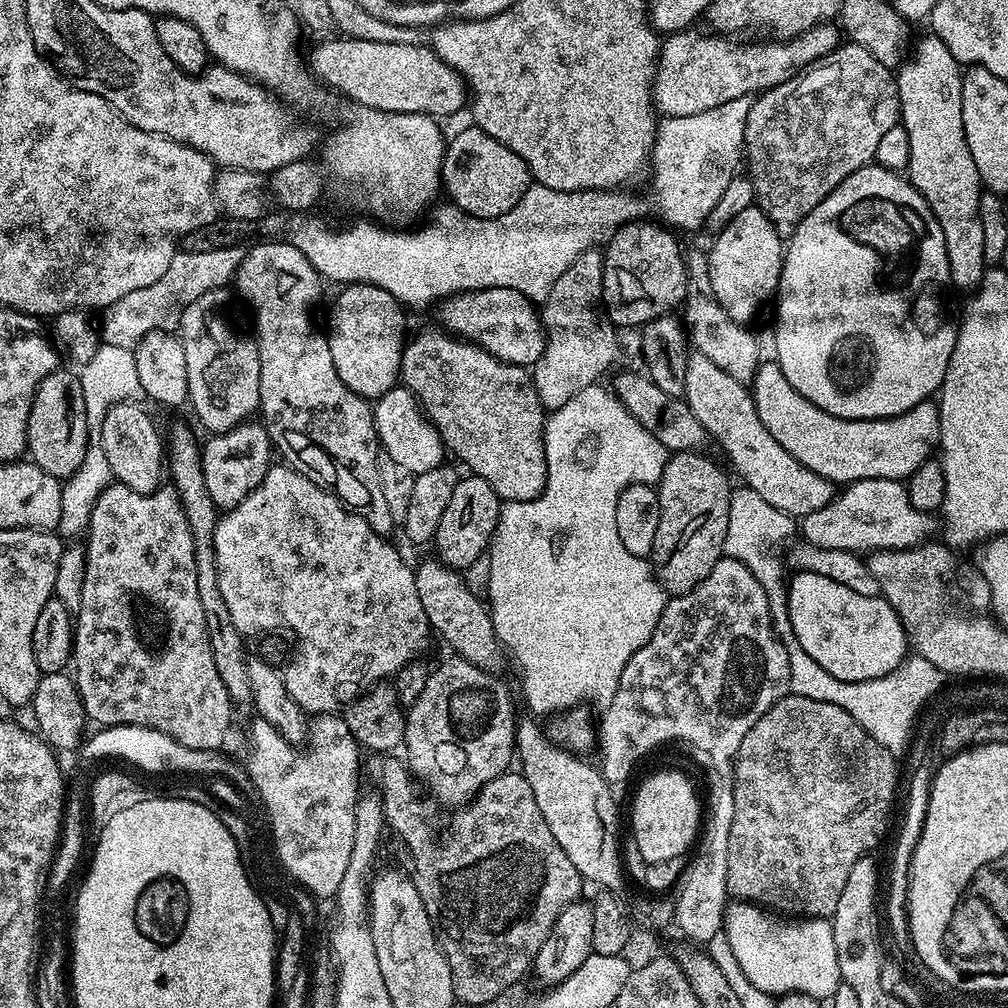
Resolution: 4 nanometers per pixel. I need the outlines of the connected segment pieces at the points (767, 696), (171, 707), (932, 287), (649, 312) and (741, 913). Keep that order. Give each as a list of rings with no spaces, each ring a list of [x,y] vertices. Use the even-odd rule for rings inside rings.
[[[723,555],[718,562],[714,562],[714,570],[710,570],[710,574],[706,574],[706,578],[702,578],[702,582],[698,582],[698,586],[694,586],[694,590],[681,596],[671,597],[665,603],[662,614],[658,618],[658,626],[654,626],[654,634],[650,634],[646,646],[642,646],[633,654],[630,662],[626,662],[626,670],[622,670],[622,678],[618,678],[618,690],[614,690],[614,698],[603,709],[604,717],[601,720],[599,717],[598,720],[598,752],[600,748],[598,769],[610,785],[624,784],[632,772],[632,767],[643,756],[650,755],[655,748],[660,748],[663,744],[685,744],[694,755],[704,756],[701,758],[700,764],[712,775],[714,783],[727,785],[732,778],[738,746],[742,746],[742,738],[746,738],[750,726],[754,726],[754,722],[758,722],[758,718],[762,718],[762,714],[766,714],[766,710],[770,710],[770,706],[777,704],[783,696],[789,695],[789,682],[788,649],[784,647],[772,625],[770,604],[766,602],[766,592],[762,590],[758,578],[754,578],[754,574],[750,574],[750,570],[745,564]]]
[[[115,482],[108,485],[108,488],[98,498],[98,502],[94,506],[94,514],[88,523],[88,530],[86,533],[86,547],[85,554],[85,581],[82,587],[82,604],[81,610],[74,618],[74,635],[72,637],[72,659],[70,661],[71,667],[76,667],[74,671],[74,679],[76,681],[76,688],[80,692],[80,697],[84,703],[84,714],[89,721],[92,720],[96,726],[109,726],[114,727],[122,726],[142,726],[150,727],[154,730],[161,731],[162,734],[169,735],[170,738],[182,746],[190,747],[192,750],[216,750],[221,747],[224,735],[228,732],[228,727],[232,724],[232,708],[234,708],[234,701],[226,694],[226,686],[222,686],[222,678],[218,678],[218,669],[214,667],[214,654],[210,654],[210,638],[206,630],[206,614],[202,614],[202,601],[198,598],[198,570],[194,564],[194,537],[190,534],[190,522],[186,522],[186,510],[184,504],[180,500],[180,496],[176,493],[175,488],[171,486],[161,486],[155,492],[139,492],[138,490],[130,490],[130,486],[125,484],[117,484]]]
[[[875,162],[868,164],[865,168],[854,170],[846,182],[830,190],[830,194],[826,194],[826,198],[822,198],[822,202],[818,202],[818,206],[814,206],[814,210],[810,210],[810,214],[806,214],[806,218],[796,225],[794,234],[787,241],[778,289],[780,305],[776,312],[780,321],[776,324],[774,359],[782,374],[786,374],[786,382],[790,382],[802,398],[814,402],[814,406],[826,410],[826,414],[834,414],[834,418],[881,420],[906,414],[906,410],[918,406],[923,400],[932,400],[946,378],[946,366],[950,362],[950,354],[954,354],[957,325],[953,323],[952,308],[948,305],[944,288],[952,287],[942,227],[926,198],[912,185],[907,175],[891,172]],[[870,194],[894,200],[898,214],[906,214],[906,226],[928,226],[928,234],[934,236],[926,238],[922,244],[920,262],[906,266],[908,260],[904,260],[904,268],[900,268],[900,260],[894,260],[896,266],[890,274],[894,274],[894,284],[898,286],[894,286],[894,292],[890,288],[884,290],[884,294],[868,294],[868,284],[864,286],[864,258],[868,258],[868,250],[844,238],[836,228],[836,216],[852,202]]]
[[[648,218],[635,220],[617,228],[606,240],[608,248],[602,274],[603,303],[608,319],[621,329],[635,329],[654,318],[675,313],[684,302],[689,265],[680,253],[677,233],[663,223],[651,222]]]
[[[736,900],[724,909],[723,930],[746,978],[772,997],[779,998],[788,992],[801,992],[824,1002],[833,996],[841,984],[831,919],[789,918],[787,915],[765,910],[761,905],[746,900]]]

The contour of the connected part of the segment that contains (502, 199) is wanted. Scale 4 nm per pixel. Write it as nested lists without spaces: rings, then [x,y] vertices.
[[[467,126],[456,132],[447,141],[444,149],[444,161],[440,167],[440,179],[443,191],[448,191],[447,199],[461,208],[466,214],[478,218],[498,218],[514,206],[526,194],[533,183],[526,162],[514,154],[498,138],[490,138],[481,128]]]

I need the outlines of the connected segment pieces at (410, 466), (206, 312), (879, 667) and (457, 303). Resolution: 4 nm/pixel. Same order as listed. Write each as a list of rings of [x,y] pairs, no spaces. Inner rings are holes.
[[[397,386],[386,390],[386,394],[379,396],[374,401],[372,421],[376,427],[379,447],[386,454],[390,454],[390,458],[394,458],[394,462],[398,462],[398,466],[410,470],[413,476],[426,474],[426,470],[434,470],[445,463],[444,442],[432,421],[424,415],[420,401],[408,388]]]
[[[227,287],[206,290],[202,298],[194,298],[180,319],[178,335],[182,350],[186,353],[186,376],[188,378],[188,404],[196,411],[200,424],[209,433],[225,432],[249,419],[260,407],[260,359],[258,346],[251,335],[243,336],[232,321],[234,296]]]
[[[796,572],[793,577],[787,581],[792,633],[822,670],[830,670],[834,678],[858,682],[890,674],[905,660],[910,641],[883,596],[854,594],[847,586],[838,586],[834,578],[813,572]]]
[[[487,288],[473,292],[460,292],[439,301],[439,327],[461,340],[471,340],[485,348],[494,358],[511,364],[531,366],[538,362],[544,349],[544,326],[537,305],[518,290]]]

